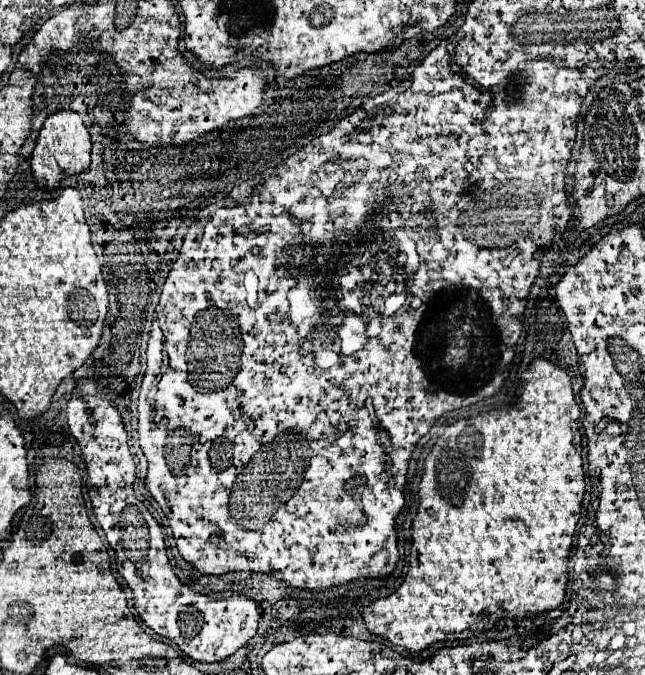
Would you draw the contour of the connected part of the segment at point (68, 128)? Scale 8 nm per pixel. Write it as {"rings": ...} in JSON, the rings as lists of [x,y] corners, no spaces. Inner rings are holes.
{"rings":[[[56,111],[46,117],[36,147],[30,157],[32,175],[36,179],[36,185],[42,189],[54,189],[58,187],[60,179],[70,173],[80,173],[90,165],[90,135],[88,129],[82,123],[82,117],[76,111]]]}

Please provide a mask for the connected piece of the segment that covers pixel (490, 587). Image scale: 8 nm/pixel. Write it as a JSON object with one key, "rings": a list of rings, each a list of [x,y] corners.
{"rings":[[[538,357],[532,359],[526,375],[524,375],[524,389],[516,403],[512,407],[500,407],[492,409],[488,413],[480,413],[476,417],[460,419],[444,429],[444,435],[440,435],[428,453],[424,461],[424,473],[420,479],[420,507],[412,521],[412,551],[410,553],[410,566],[402,585],[396,589],[394,595],[382,597],[372,601],[364,607],[362,617],[366,621],[366,627],[374,635],[382,635],[386,641],[406,647],[408,651],[422,651],[432,643],[438,641],[452,641],[452,639],[466,639],[480,635],[482,631],[488,631],[498,619],[502,617],[524,617],[524,615],[536,615],[548,609],[554,609],[564,599],[566,579],[568,579],[568,567],[566,557],[572,547],[572,535],[574,527],[580,519],[580,503],[584,495],[584,471],[582,471],[582,435],[578,431],[578,419],[580,419],[580,407],[572,395],[570,377],[564,369],[554,365],[552,361]]]}

